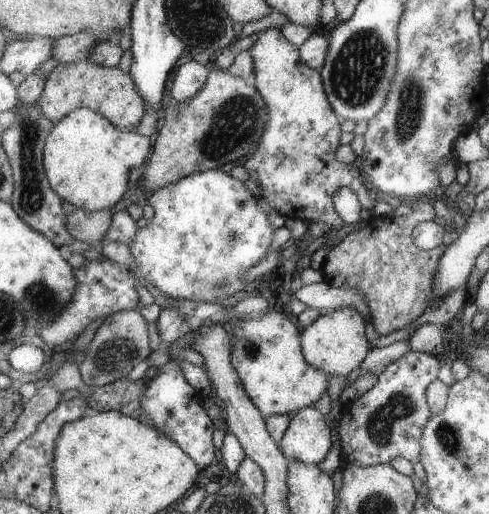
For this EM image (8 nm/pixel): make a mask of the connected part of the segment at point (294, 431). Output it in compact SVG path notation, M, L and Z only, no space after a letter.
M316 407L300 410L279 443L288 460L296 459L315 465L328 457L332 445L332 427L328 417Z

